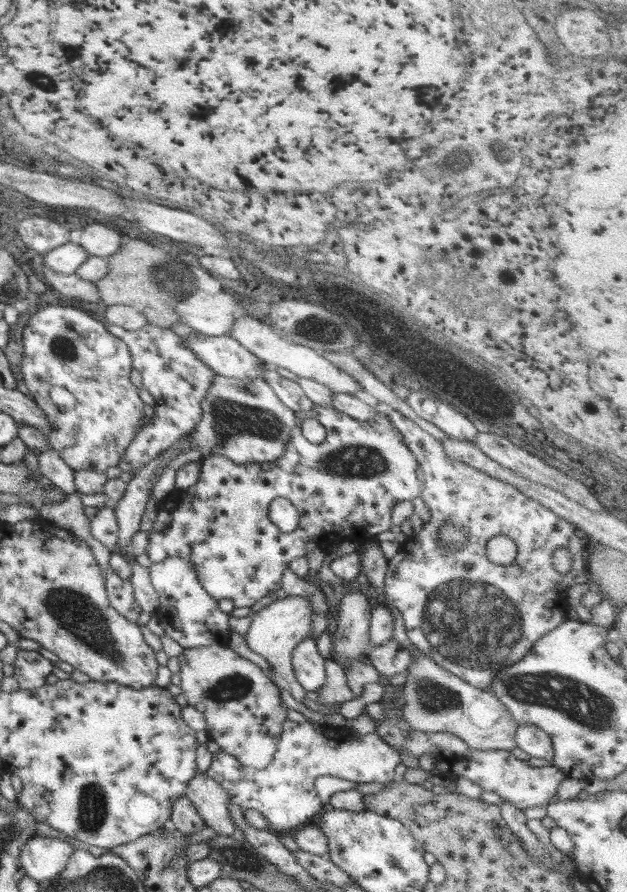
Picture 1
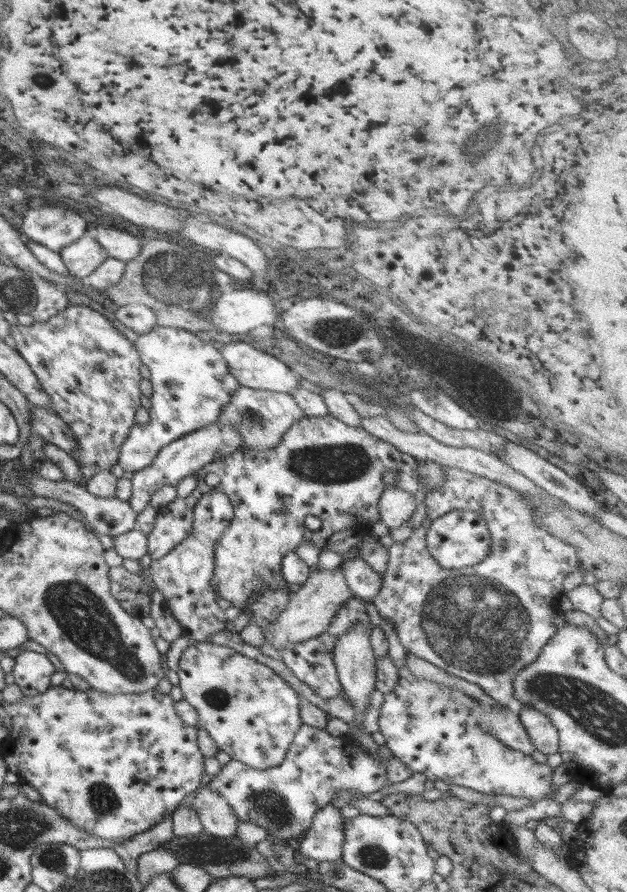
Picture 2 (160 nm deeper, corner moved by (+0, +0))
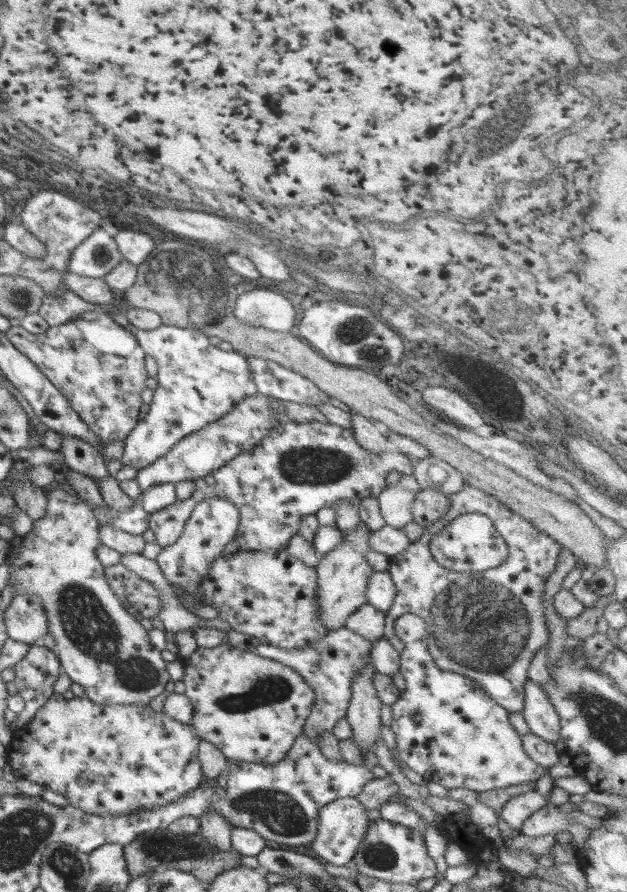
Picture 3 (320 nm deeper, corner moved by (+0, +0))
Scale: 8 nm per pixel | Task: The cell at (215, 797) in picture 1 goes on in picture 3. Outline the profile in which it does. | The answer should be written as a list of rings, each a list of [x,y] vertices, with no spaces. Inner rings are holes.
[[[209,810],[199,818],[199,822],[202,836],[210,846],[214,846],[216,851],[233,851],[231,836],[234,826],[228,818]]]

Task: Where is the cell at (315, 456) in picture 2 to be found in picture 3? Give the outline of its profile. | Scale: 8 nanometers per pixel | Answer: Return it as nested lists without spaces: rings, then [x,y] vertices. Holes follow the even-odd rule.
[[[313,420],[312,422],[278,423],[276,428],[264,437],[252,450],[244,452],[227,461],[227,464],[194,481],[196,490],[190,498],[177,500],[171,506],[149,515],[149,528],[156,536],[157,544],[162,548],[170,546],[184,530],[184,525],[191,517],[195,506],[201,500],[211,496],[219,496],[229,500],[239,510],[240,520],[236,537],[238,551],[263,551],[286,549],[292,536],[298,532],[298,524],[303,516],[315,515],[320,508],[332,508],[337,500],[349,500],[353,505],[359,505],[364,498],[376,498],[386,487],[386,476],[392,470],[402,475],[412,475],[414,460],[393,448],[384,452],[370,452],[362,448],[355,439],[353,432],[340,428],[338,425]]]

